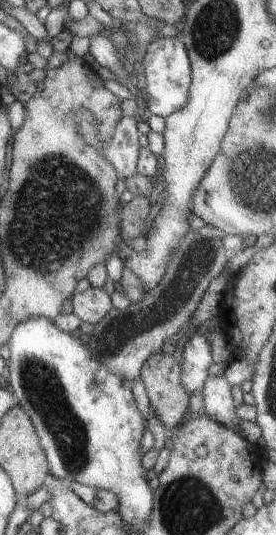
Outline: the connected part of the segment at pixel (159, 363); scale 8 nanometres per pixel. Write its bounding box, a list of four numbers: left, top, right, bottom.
[138,346,189,431]

